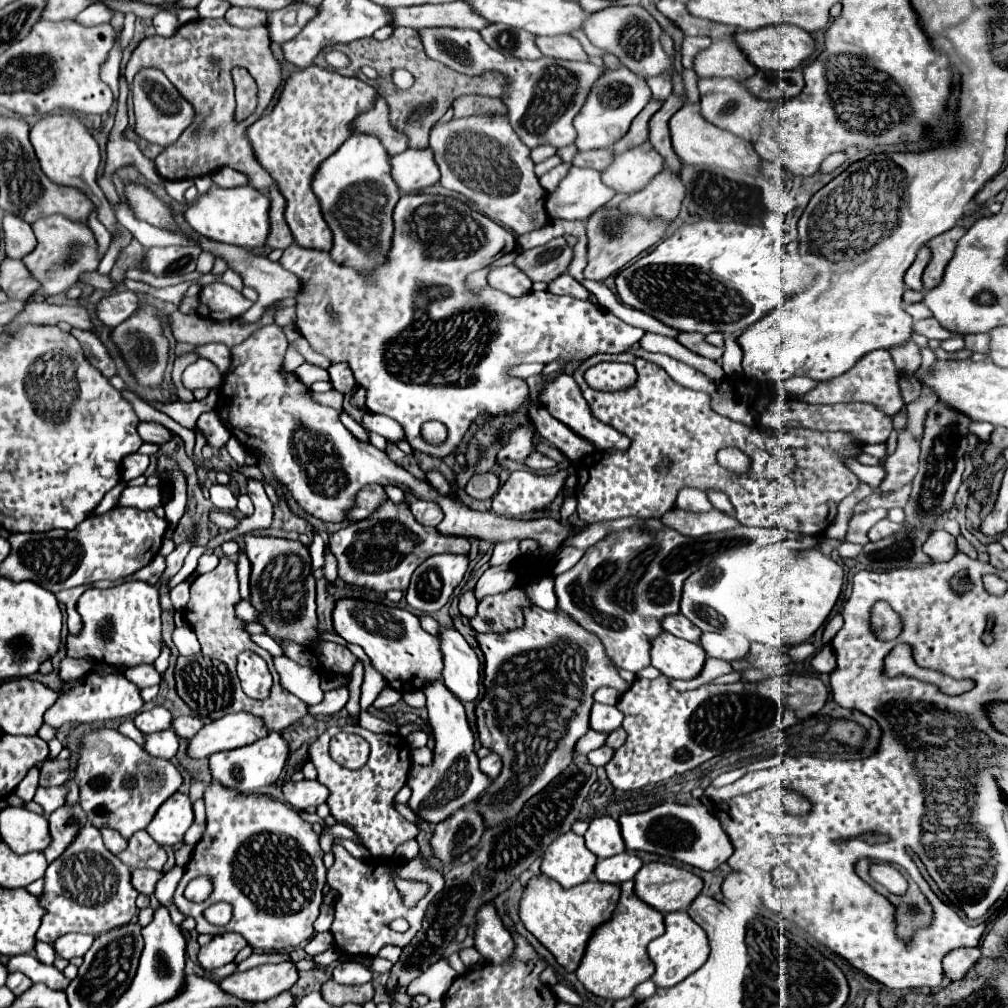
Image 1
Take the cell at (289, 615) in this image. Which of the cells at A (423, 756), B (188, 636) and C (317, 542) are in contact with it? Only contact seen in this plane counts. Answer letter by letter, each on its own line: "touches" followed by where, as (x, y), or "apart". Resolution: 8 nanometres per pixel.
A: apart
B: apart
C: touches (311, 560)

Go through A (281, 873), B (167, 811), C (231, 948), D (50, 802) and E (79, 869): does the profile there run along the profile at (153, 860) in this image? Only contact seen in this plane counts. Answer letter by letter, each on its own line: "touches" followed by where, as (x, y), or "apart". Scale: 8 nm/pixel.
A: apart
B: touches (153, 839)
C: apart
D: apart
E: touches (124, 863)

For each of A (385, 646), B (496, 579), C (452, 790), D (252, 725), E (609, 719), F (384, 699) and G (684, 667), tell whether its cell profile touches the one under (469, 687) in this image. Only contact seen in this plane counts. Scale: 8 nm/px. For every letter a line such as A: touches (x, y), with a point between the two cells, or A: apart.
A: touches (442, 657)
B: apart
C: touches (450, 690)
D: apart
E: apart
F: apart
G: apart

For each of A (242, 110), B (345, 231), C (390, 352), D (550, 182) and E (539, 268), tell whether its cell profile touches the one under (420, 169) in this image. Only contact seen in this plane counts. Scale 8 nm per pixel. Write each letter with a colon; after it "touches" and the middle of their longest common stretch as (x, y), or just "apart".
A: apart
B: touches (393, 178)
C: touches (410, 193)
D: apart
E: apart

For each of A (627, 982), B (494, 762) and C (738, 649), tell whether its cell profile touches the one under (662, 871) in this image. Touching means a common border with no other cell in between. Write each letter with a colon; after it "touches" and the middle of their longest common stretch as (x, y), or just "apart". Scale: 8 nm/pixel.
A: touches (644, 901)
B: apart
C: apart

